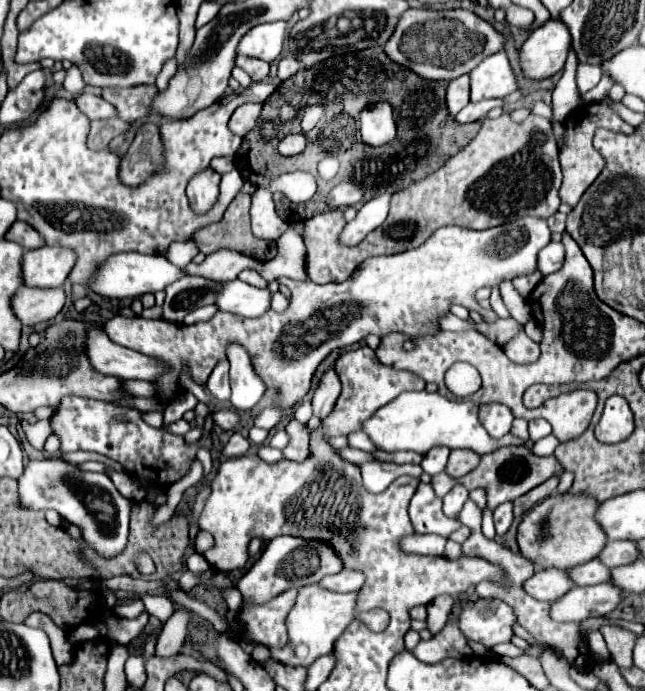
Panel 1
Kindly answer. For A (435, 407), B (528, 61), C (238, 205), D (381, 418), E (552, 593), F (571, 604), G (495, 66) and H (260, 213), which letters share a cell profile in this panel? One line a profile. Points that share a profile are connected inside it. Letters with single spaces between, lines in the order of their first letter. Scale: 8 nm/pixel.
A D
B
C
E
F
G
H

